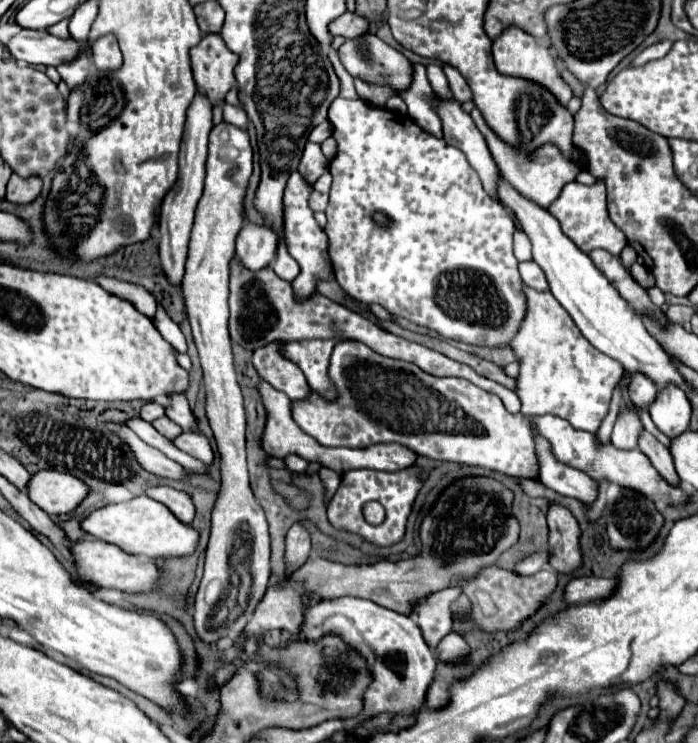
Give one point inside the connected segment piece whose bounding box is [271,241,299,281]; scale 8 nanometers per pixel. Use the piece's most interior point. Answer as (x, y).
(284, 266)

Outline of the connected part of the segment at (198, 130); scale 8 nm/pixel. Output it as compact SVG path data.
M195 95L189 111L187 111L187 123L185 133L181 141L181 153L179 153L179 177L175 185L169 189L169 193L163 199L161 207L161 241L159 241L159 259L161 259L161 271L167 277L169 283L181 285L183 273L185 273L185 259L187 259L187 245L189 245L189 233L193 227L193 215L197 201L203 193L203 179L205 179L205 161L207 161L207 139L211 131L211 103L203 95Z

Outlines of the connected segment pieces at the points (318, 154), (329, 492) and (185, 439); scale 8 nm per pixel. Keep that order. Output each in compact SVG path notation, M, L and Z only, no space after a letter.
M307 143L297 171L303 173L303 177L307 177L309 185L313 185L327 169L329 169L329 161L323 157L321 147L317 143Z
M321 467L319 469L319 477L321 477L321 485L325 489L325 505L331 501L331 497L335 495L335 489L339 487L341 483L341 475L335 473L333 469L327 469L327 467Z
M189 431L189 433L181 433L179 437L173 439L173 445L185 453L189 453L191 457L203 461L203 463L211 463L213 461L213 451L209 445L209 439L201 433Z

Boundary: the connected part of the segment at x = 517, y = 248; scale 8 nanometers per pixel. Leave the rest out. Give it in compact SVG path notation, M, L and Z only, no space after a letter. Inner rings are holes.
M515 231L513 238L513 252L519 262L532 259L531 243L528 237L520 231Z

